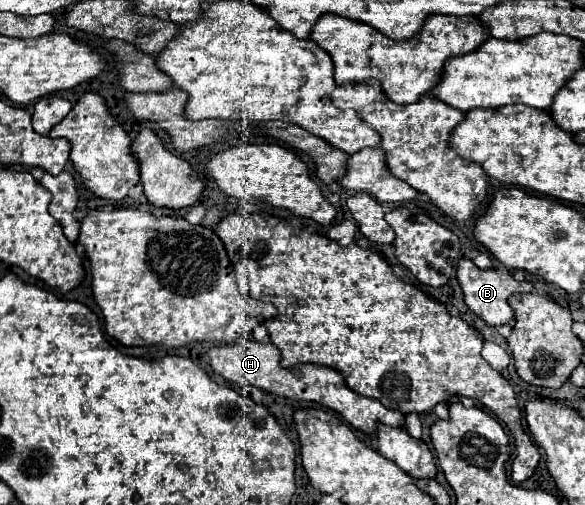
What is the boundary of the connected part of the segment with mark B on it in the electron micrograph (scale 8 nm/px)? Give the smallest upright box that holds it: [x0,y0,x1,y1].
[456,259,520,325]

